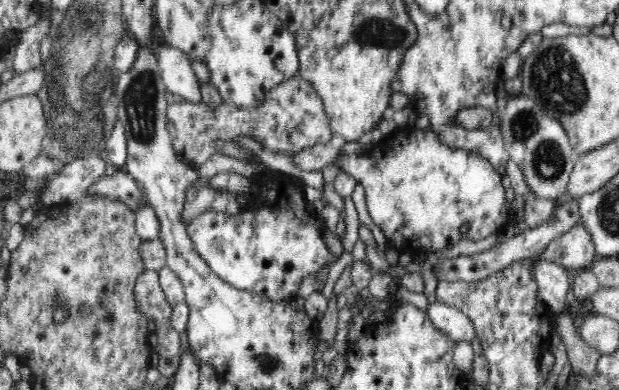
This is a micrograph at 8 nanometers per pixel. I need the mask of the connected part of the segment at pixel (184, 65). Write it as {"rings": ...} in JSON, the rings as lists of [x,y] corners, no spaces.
{"rings":[[[164,43],[156,57],[165,88],[171,94],[179,94],[183,100],[201,102],[200,81],[192,69],[191,57]]]}

